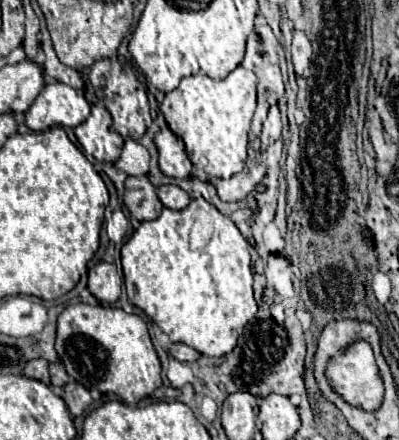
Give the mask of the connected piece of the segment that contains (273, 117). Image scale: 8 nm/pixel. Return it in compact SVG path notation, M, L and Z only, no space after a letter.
M272 106L268 110L268 118L264 120L264 128L262 128L262 134L260 134L260 140L262 140L262 150L266 146L270 146L272 142L276 142L280 138L280 132L282 132L282 122L280 122L280 112L276 106Z

